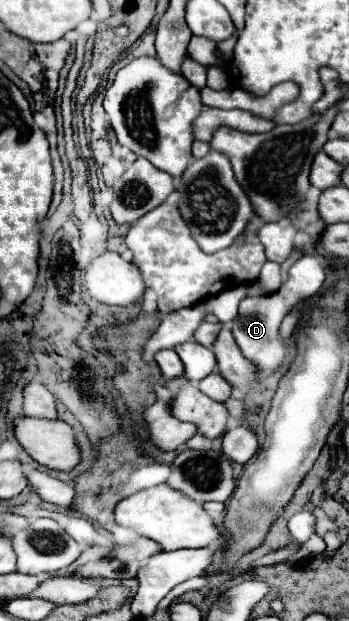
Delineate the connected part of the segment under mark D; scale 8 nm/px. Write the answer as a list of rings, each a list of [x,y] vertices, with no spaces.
[[[245,297],[239,305],[239,315],[231,323],[231,333],[235,335],[235,341],[239,343],[239,349],[247,359],[255,361],[261,373],[271,373],[275,371],[283,357],[285,357],[285,343],[279,339],[279,325],[285,319],[287,311],[293,311],[293,307],[287,305],[285,299],[253,299]]]

